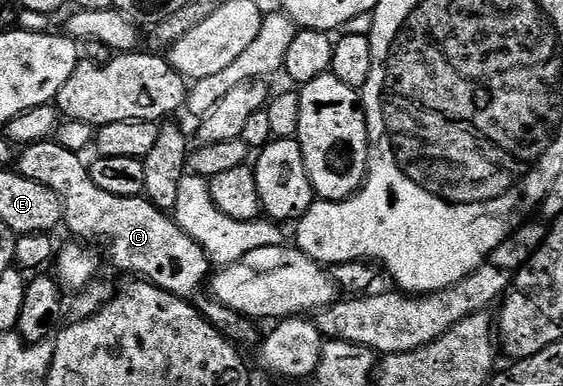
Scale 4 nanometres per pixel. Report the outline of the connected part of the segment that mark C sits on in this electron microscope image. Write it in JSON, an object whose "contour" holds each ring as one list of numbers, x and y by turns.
{"contour":[[50,139,34,142,23,147,16,160,17,171,26,179,36,180,51,187,63,197,63,219,66,228,80,240,92,241,92,238,106,238,106,246,110,249,110,258,122,270,132,270,133,275,149,280,162,290,176,294,179,298,193,299,198,289,207,285,212,274,212,259,206,254,206,249,175,222,173,217,156,207,143,195,136,197,120,197,100,188,90,174,89,165,84,158,64,148,61,142]]}

